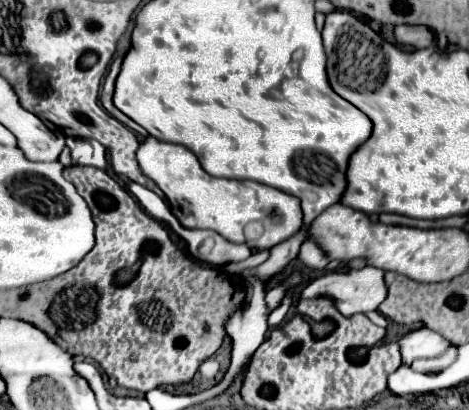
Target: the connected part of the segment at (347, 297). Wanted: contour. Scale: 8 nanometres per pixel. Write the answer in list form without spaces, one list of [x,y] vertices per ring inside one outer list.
[[[363,267],[363,269],[349,269],[346,273],[339,271],[326,273],[320,278],[313,280],[303,289],[301,297],[313,299],[313,297],[331,297],[337,309],[343,315],[355,315],[355,313],[368,313],[378,309],[378,306],[387,296],[387,288],[384,281],[385,271],[377,267]]]

